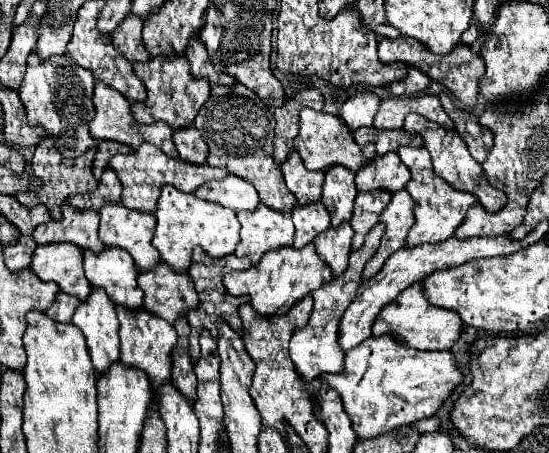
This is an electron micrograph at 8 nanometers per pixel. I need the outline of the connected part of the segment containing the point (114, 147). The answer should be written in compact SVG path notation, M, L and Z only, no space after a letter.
M101 140L99 146L97 146L97 156L95 156L95 162L93 162L93 174L95 178L99 180L101 178L101 172L107 168L109 160L113 154L129 154L131 148L121 144L121 142L113 142L113 140Z

